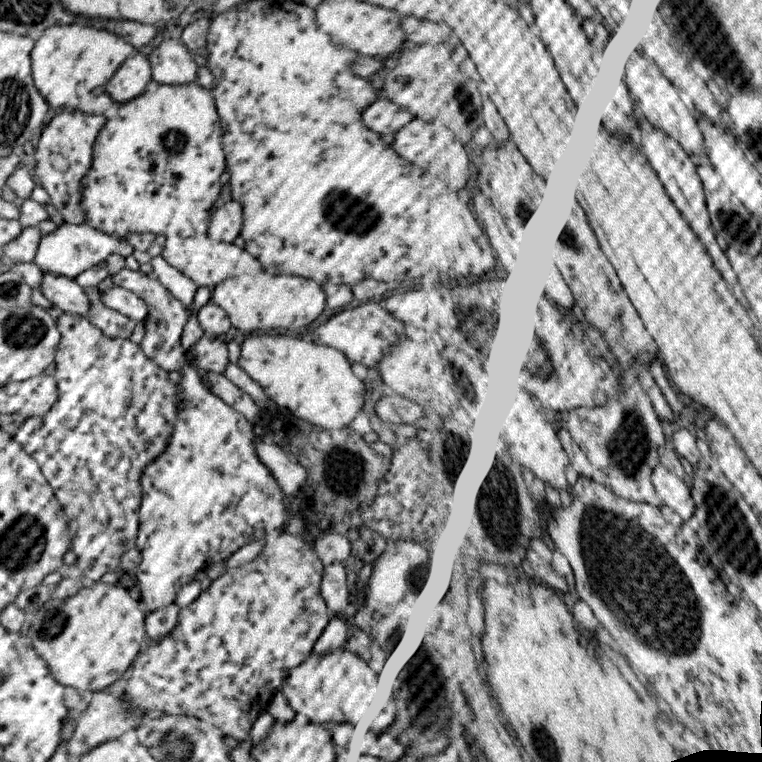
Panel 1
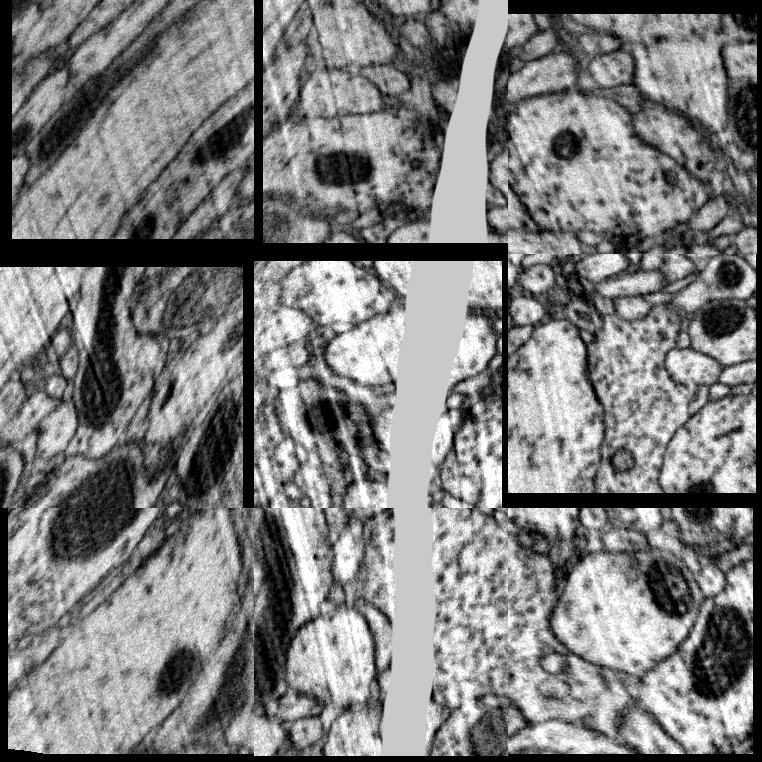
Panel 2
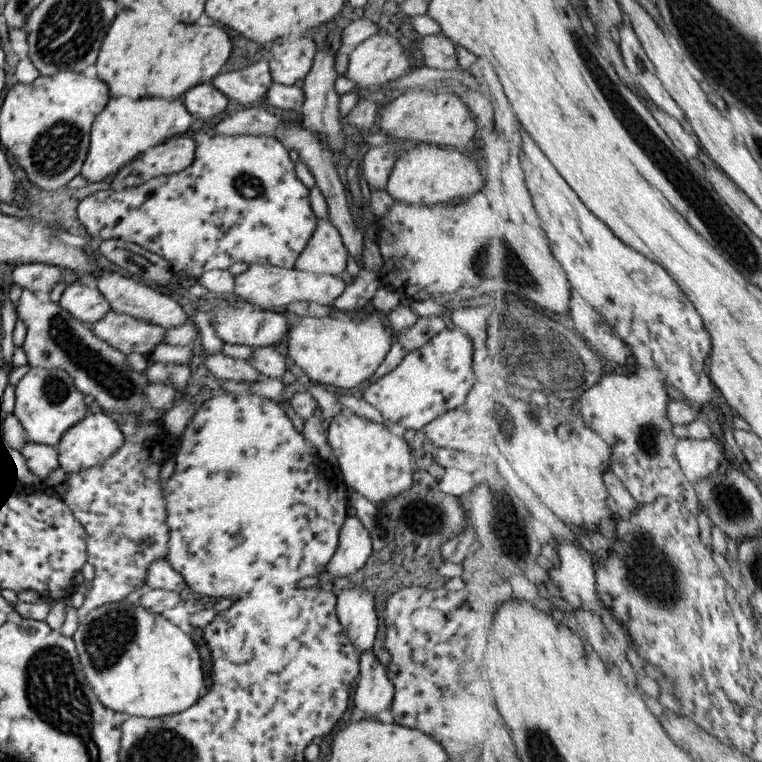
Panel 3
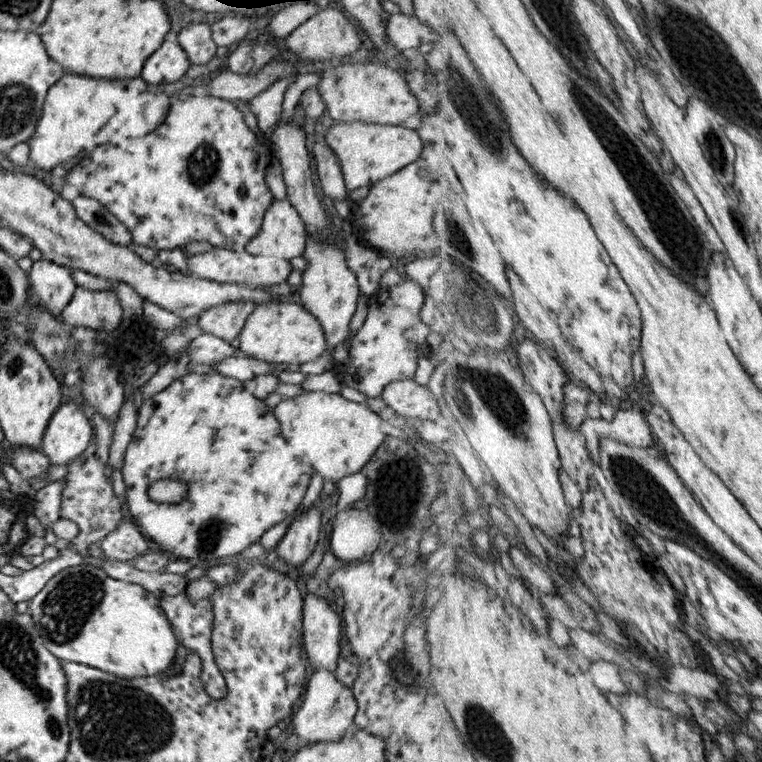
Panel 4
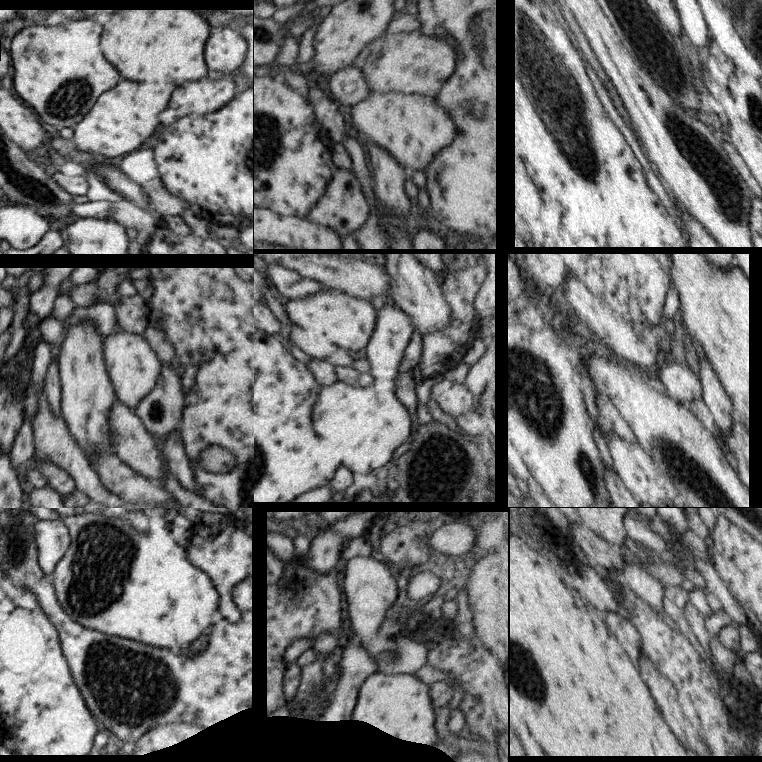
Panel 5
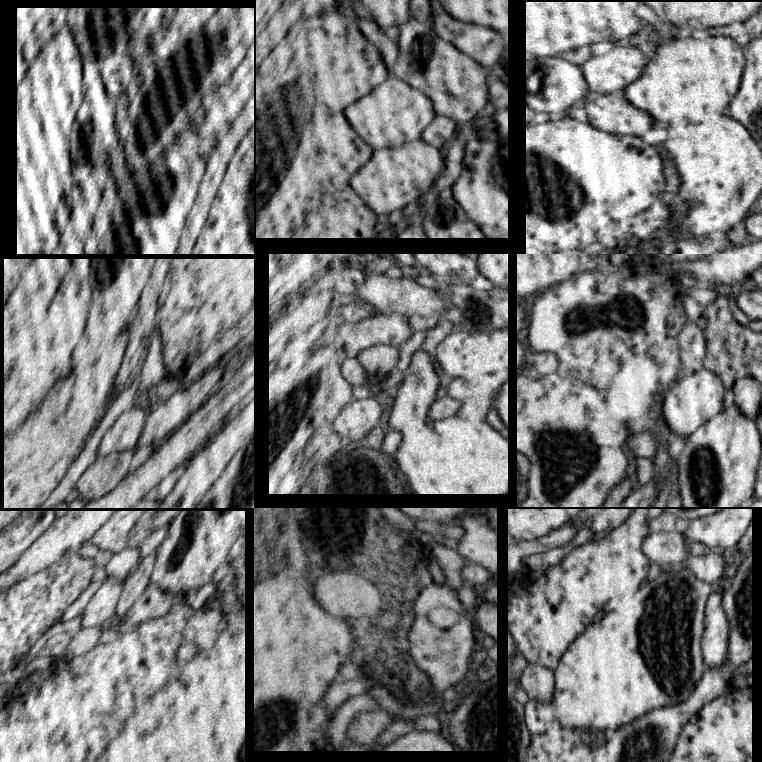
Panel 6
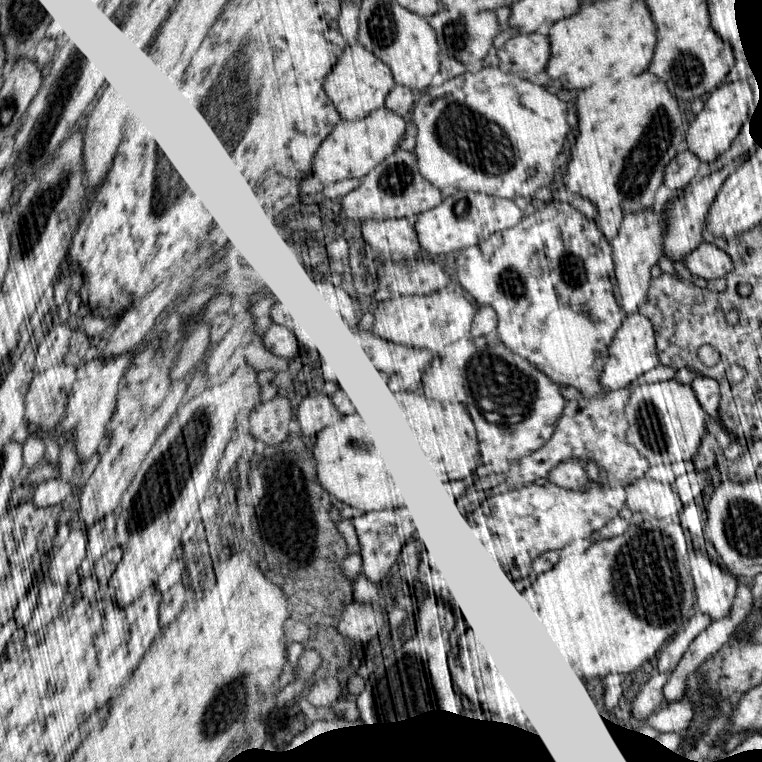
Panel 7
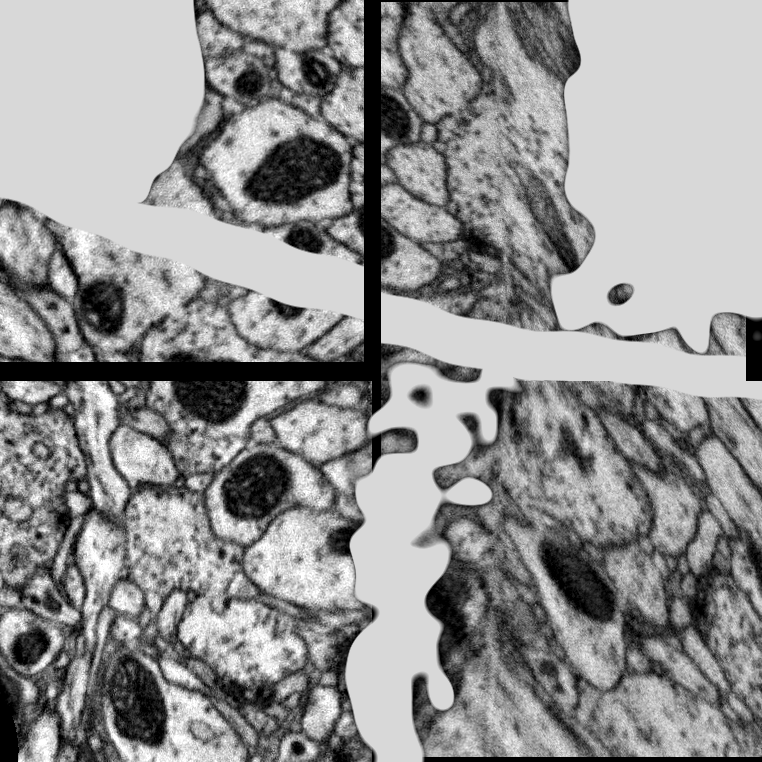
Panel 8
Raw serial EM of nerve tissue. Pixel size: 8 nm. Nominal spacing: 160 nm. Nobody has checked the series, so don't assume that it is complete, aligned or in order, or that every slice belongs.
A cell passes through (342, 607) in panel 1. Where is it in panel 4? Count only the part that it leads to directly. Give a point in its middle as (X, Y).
(328, 710)

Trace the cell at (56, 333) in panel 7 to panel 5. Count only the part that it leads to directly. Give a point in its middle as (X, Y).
(680, 383)

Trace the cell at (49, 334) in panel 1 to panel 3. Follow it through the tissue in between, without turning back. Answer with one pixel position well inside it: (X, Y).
(47, 406)

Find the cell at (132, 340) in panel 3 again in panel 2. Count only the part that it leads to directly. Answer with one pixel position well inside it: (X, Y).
(660, 255)

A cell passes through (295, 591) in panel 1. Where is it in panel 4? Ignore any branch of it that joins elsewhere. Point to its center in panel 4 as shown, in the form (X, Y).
(178, 727)

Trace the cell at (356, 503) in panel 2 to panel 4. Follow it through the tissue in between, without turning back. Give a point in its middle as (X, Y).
(320, 637)

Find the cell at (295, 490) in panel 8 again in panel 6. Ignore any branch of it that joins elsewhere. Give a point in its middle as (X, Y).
(576, 454)

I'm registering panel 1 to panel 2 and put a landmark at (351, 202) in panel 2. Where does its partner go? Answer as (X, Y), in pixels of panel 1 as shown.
(365, 263)

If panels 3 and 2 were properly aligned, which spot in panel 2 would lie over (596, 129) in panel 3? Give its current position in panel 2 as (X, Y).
(204, 41)

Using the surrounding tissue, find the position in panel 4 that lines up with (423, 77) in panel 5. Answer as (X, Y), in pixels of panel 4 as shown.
(376, 117)

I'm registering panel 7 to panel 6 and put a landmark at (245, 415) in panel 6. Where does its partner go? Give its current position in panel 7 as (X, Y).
(174, 378)

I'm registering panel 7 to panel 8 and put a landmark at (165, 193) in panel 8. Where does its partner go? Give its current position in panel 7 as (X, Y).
(582, 147)

